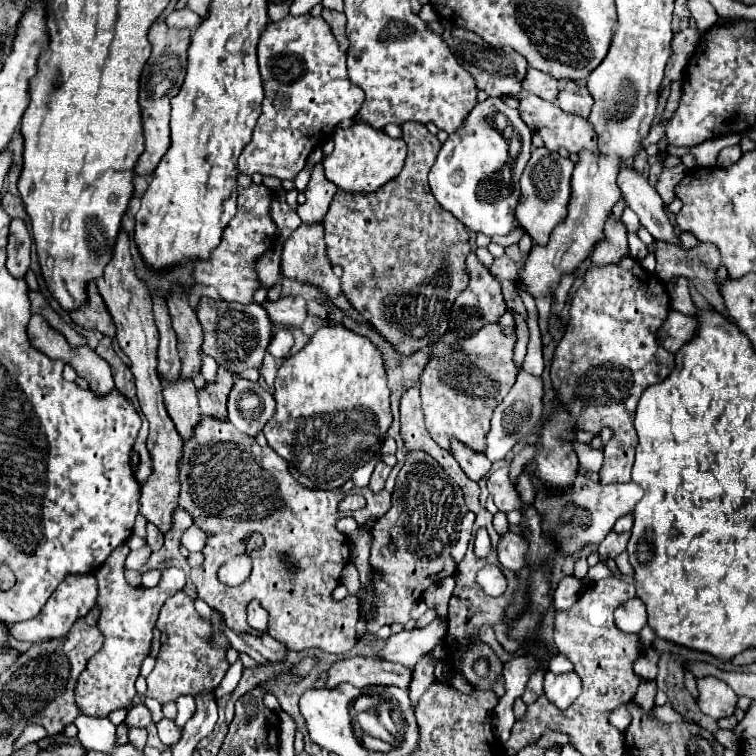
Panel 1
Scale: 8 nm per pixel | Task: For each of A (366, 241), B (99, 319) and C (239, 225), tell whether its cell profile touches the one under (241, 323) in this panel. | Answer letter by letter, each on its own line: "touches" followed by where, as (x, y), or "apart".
A: apart
B: apart
C: touches (237, 301)

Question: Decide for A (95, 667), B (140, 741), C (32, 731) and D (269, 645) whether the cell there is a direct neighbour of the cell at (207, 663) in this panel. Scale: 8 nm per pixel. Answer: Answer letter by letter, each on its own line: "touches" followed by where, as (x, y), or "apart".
A: touches (163, 604)
B: apart
C: apart
D: apart

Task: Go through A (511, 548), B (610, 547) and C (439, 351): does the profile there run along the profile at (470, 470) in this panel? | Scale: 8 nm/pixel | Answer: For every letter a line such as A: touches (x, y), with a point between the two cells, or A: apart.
A: apart
B: apart
C: touches (464, 445)

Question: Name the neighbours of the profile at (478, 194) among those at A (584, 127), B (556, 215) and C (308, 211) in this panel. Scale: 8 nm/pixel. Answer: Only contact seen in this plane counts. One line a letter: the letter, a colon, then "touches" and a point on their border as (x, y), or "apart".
A: touches (523, 122)
B: touches (519, 189)
C: apart

